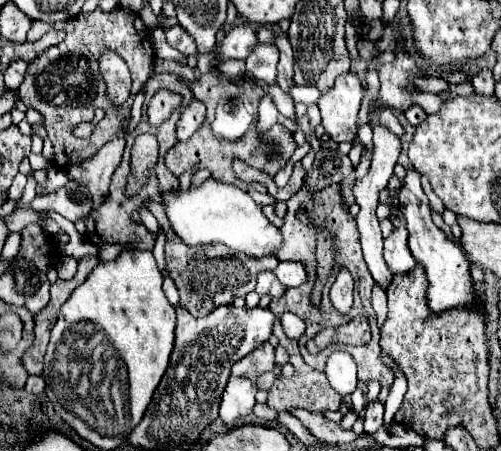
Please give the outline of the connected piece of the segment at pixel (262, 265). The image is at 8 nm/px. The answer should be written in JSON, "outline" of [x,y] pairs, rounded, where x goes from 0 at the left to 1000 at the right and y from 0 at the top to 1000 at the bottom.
{"outline":[[[295,452],[291,457],[307,483],[319,492],[323,514],[331,519],[331,603],[347,621],[359,647],[359,674],[391,705],[415,701],[423,683],[463,674],[471,656],[491,656],[495,647],[507,643],[511,634],[511,612],[527,599],[547,599],[555,590],[551,568],[523,568],[523,572],[503,572],[483,559],[451,554],[439,541],[423,545],[403,545],[403,550],[371,550],[355,523],[347,523],[347,510],[339,510],[339,497],[331,488],[331,475],[323,475],[319,452]]]}

